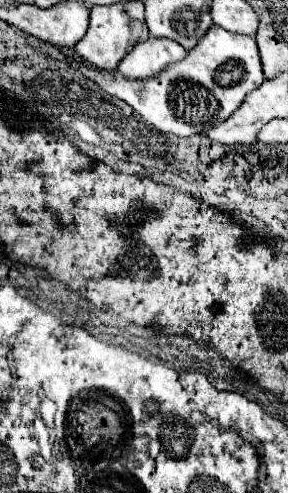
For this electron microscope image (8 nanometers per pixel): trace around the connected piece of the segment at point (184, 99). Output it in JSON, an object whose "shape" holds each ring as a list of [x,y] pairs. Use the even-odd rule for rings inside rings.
{"shape":[[[212,26],[208,34],[198,42],[198,46],[186,54],[184,60],[172,64],[158,76],[146,80],[126,80],[118,72],[86,68],[62,56],[60,50],[52,44],[38,42],[32,36],[28,36],[28,42],[42,54],[52,56],[54,60],[64,60],[72,68],[82,70],[82,74],[94,80],[102,90],[130,104],[156,130],[170,132],[176,136],[194,136],[222,124],[228,116],[232,116],[236,108],[240,108],[244,98],[264,80],[256,40],[252,36],[232,34],[218,26]],[[186,106],[188,106],[188,118],[186,118]]]}

